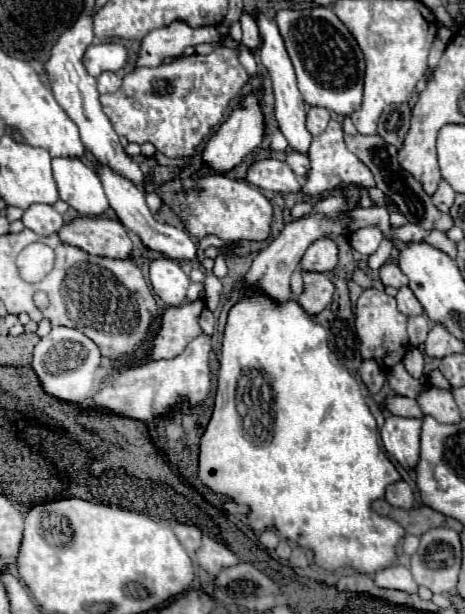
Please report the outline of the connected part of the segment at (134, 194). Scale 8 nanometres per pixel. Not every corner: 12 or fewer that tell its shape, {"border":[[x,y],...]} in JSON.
{"border":[[100,167],[114,213],[146,247],[174,261],[198,257],[188,231],[158,223],[142,189]]}

